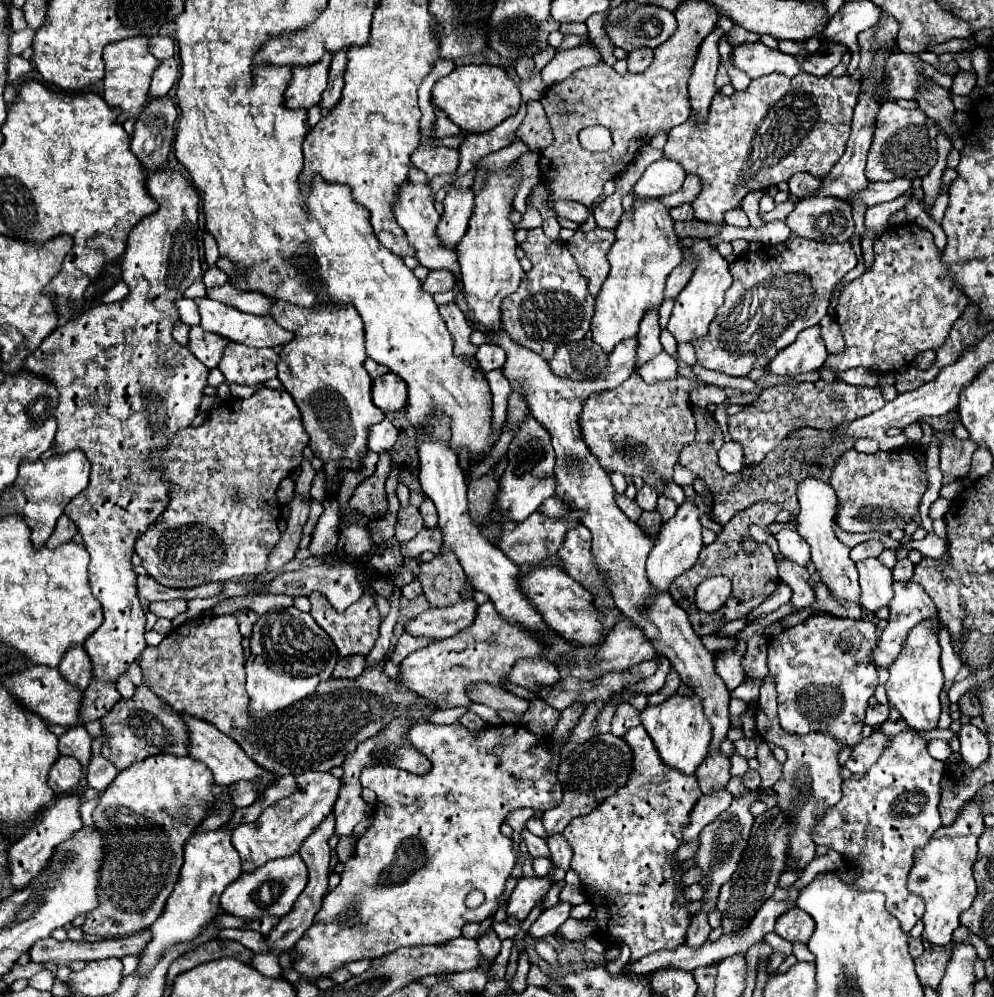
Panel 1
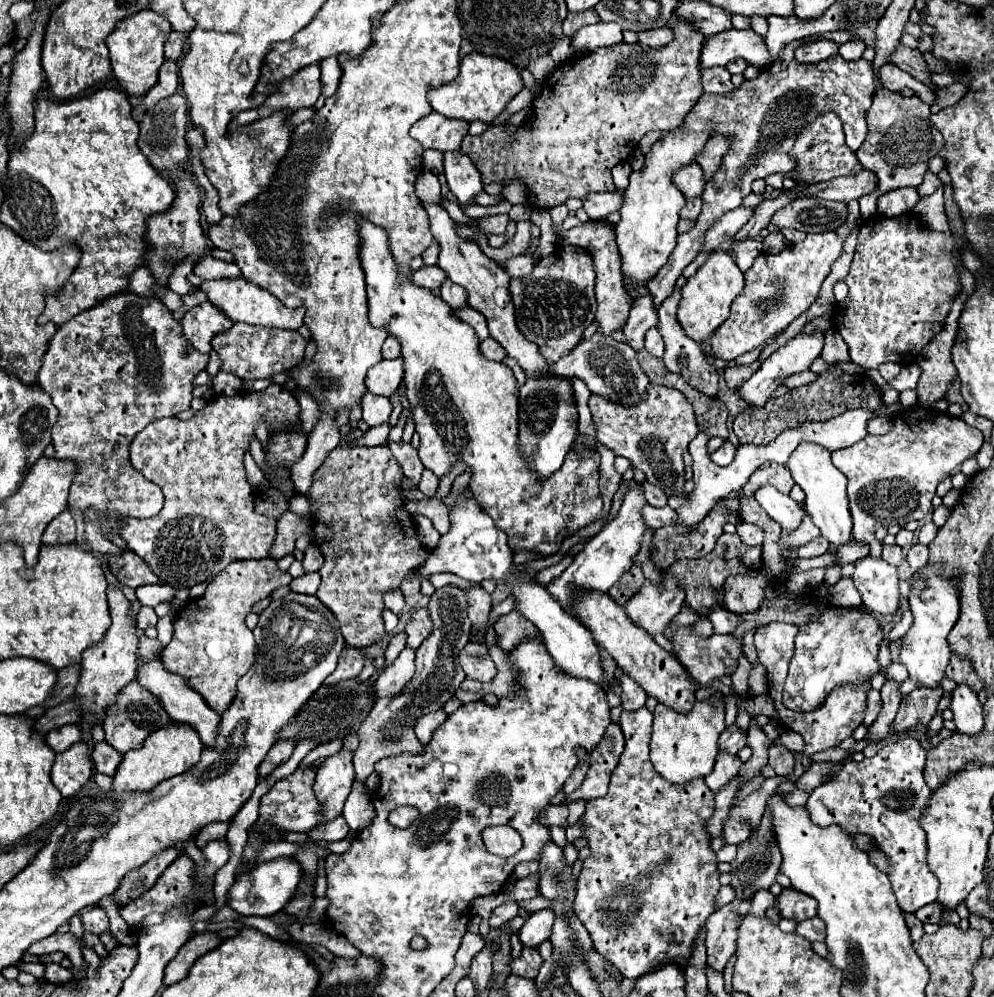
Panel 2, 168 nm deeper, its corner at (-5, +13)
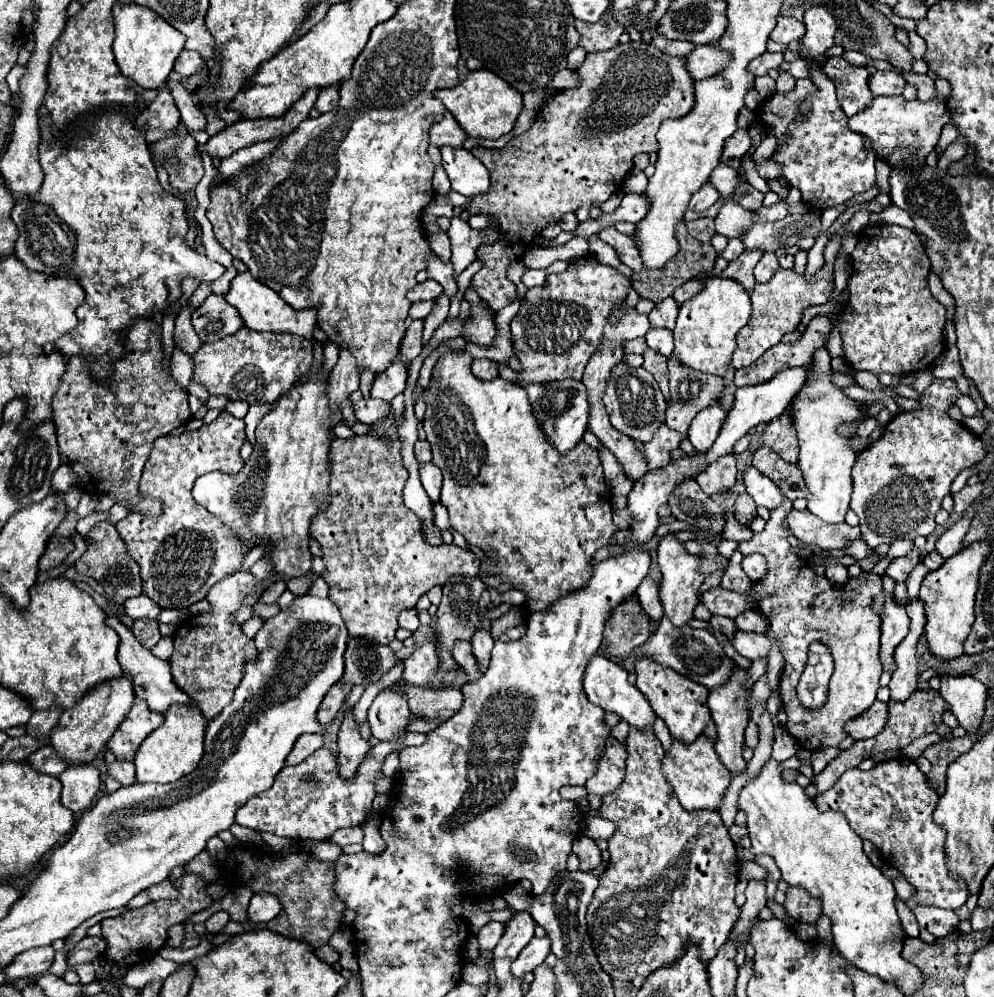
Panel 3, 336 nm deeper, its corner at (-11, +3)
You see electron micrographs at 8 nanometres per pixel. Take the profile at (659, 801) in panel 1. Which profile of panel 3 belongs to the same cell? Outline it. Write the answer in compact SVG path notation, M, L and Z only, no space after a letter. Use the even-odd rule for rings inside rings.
M629 728L625 746L629 752L625 780L613 794L603 796L599 808L601 818L617 826L607 848L611 860L607 870L599 876L599 888L587 908L587 928L593 950L603 970L617 980L633 980L635 976L647 976L661 966L673 964L689 946L699 948L703 962L713 960L739 916L739 908L733 902L739 862L735 858L735 844L729 840L719 812L687 812L679 804L659 770L659 758L665 756L665 750L655 732Z

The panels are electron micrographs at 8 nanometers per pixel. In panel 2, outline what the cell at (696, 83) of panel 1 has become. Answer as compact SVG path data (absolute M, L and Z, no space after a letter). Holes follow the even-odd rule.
M725 68L701 70L701 80L705 92L733 92L731 74Z

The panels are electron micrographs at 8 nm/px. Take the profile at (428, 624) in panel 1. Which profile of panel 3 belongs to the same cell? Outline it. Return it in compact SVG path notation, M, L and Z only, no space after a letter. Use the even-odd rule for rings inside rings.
M425 640L421 646L415 648L411 656L405 658L403 678L413 686L421 686L435 674L437 666L439 658L435 656L435 644L433 640Z

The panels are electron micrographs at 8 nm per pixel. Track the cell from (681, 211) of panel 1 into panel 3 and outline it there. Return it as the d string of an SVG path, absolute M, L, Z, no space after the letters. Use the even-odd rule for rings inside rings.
M697 218L691 222L685 222L689 234L701 242L711 242L711 238L715 236L715 222L713 218Z

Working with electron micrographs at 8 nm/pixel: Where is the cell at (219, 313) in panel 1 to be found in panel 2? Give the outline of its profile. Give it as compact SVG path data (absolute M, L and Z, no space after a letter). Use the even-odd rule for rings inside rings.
M221 278L203 282L201 290L207 294L207 300L213 302L217 308L221 308L233 322L247 322L247 324L259 324L259 326L273 326L273 328L289 328L297 330L303 326L305 306L299 306L295 310L281 304L271 292L263 290L261 286L249 282L247 278Z

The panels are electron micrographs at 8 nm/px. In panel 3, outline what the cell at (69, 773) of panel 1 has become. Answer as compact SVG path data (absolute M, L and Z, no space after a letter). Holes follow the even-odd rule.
M75 764L69 766L61 776L63 784L61 804L71 812L83 812L91 806L95 794L99 792L101 778L99 770L93 764Z

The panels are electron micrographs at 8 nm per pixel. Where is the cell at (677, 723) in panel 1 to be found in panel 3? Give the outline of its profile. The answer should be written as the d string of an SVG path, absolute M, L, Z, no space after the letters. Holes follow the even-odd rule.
M701 734L695 742L683 744L673 738L673 744L669 752L665 752L665 758L661 760L661 770L669 786L673 788L675 796L679 798L681 806L689 812L693 810L717 810L729 782L731 774L729 770L719 762L715 752L715 740Z

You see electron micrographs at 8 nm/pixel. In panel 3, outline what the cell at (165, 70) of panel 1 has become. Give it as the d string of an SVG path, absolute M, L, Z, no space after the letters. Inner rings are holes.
M163 86L157 98L139 114L137 126L143 130L149 144L169 136L173 128L179 124L179 110L171 96L171 88Z

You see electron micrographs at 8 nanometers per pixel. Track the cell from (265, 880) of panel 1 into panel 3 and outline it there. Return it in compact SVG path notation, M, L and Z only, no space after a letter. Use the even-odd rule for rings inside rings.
M259 892L259 894L253 894L247 912L251 922L271 922L281 912L281 902L275 894Z

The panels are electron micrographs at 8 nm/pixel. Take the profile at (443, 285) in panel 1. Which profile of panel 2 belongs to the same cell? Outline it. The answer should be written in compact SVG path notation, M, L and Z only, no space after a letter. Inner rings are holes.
M423 266L421 270L413 272L411 276L411 282L415 286L421 286L421 288L427 288L427 290L435 290L441 286L441 282L445 280L447 276L443 274L443 270L439 266Z

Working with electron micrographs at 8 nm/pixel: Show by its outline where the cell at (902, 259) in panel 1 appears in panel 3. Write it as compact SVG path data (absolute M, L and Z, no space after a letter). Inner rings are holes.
M869 224L857 234L851 260L853 270L847 282L851 304L847 302L839 314L849 366L875 376L883 372L905 376L929 368L945 350L941 332L947 310L927 288L931 262L917 234L893 224Z

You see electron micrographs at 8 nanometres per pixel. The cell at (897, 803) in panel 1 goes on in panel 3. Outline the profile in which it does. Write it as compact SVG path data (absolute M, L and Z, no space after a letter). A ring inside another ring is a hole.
M907 758L885 760L867 772L859 768L847 770L835 786L815 796L819 810L841 812L855 834L873 842L885 860L905 876L905 880L915 888L915 896L905 900L909 908L935 906L943 910L957 910L967 902L969 890L963 880L955 880L947 874L943 852L945 830L931 820L937 800L939 796L927 786L925 774Z

